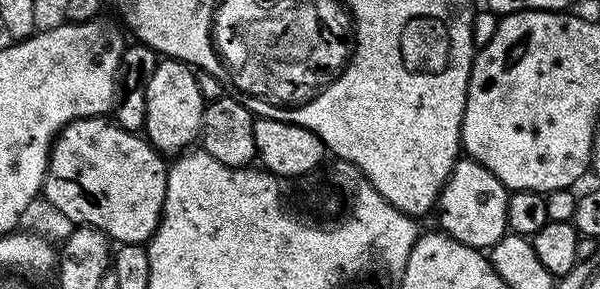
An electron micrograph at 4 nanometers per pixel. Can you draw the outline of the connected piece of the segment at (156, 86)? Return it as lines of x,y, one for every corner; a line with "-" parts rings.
168,57
162,58
155,73
151,73
145,90
147,117
143,131
149,142
162,153
181,153
198,142
207,99
206,96
201,96
201,87
197,84
196,77
198,78
194,68
188,63

